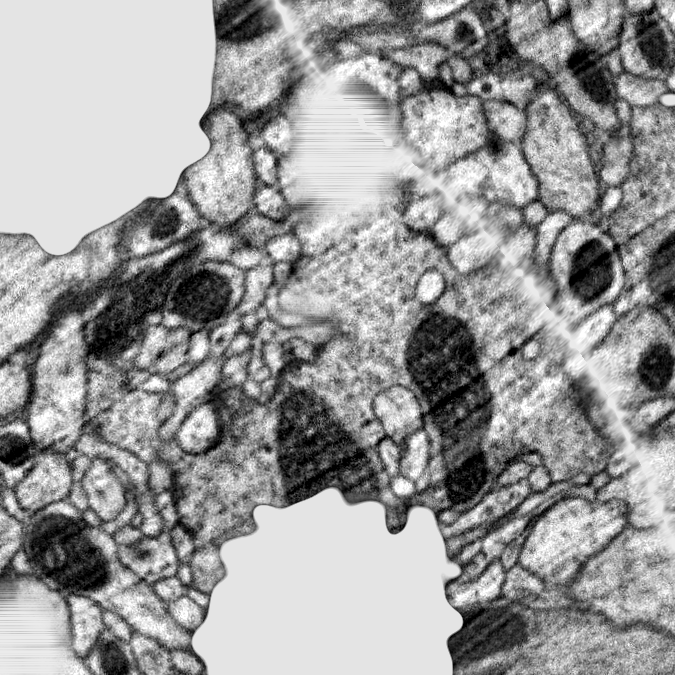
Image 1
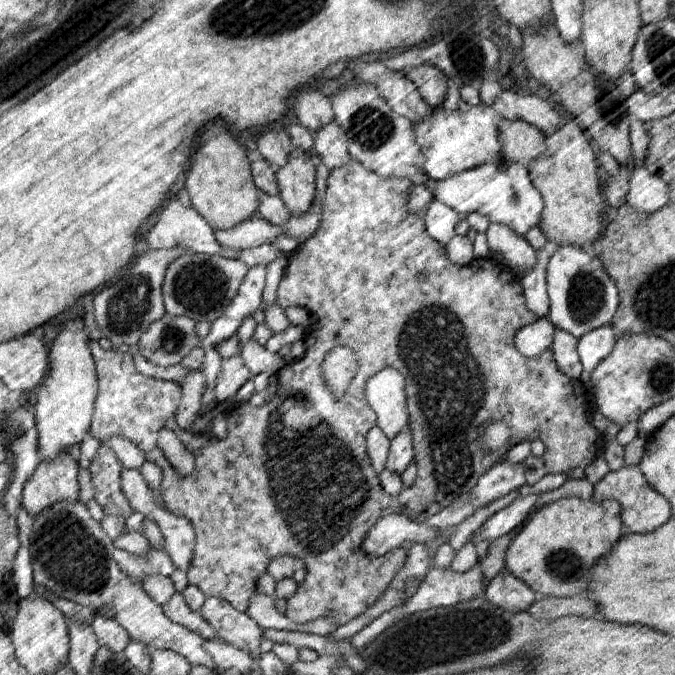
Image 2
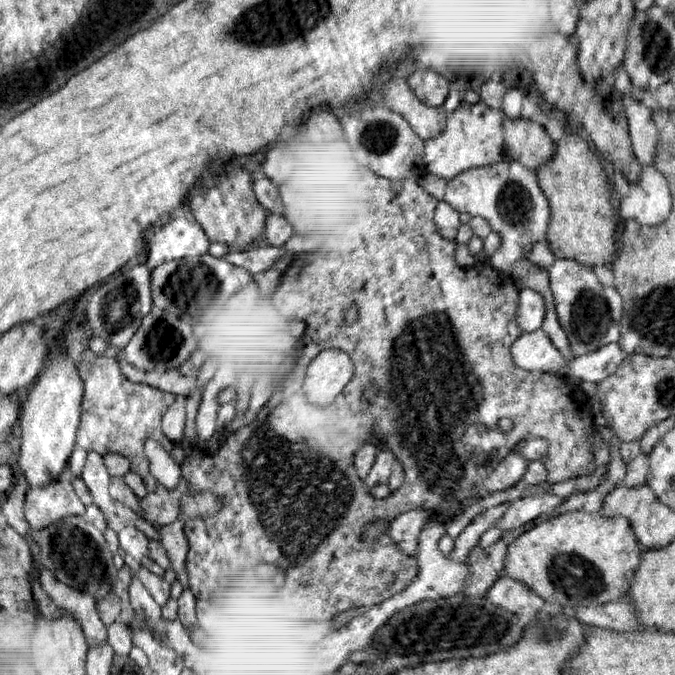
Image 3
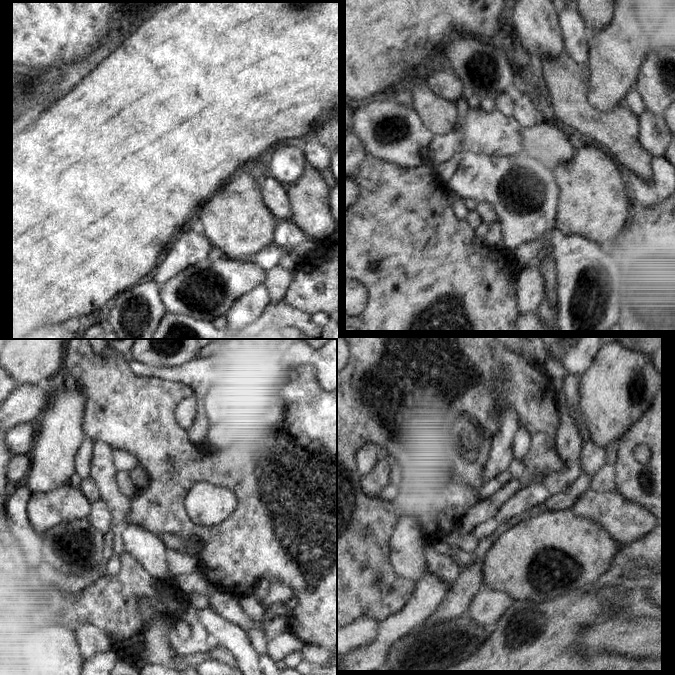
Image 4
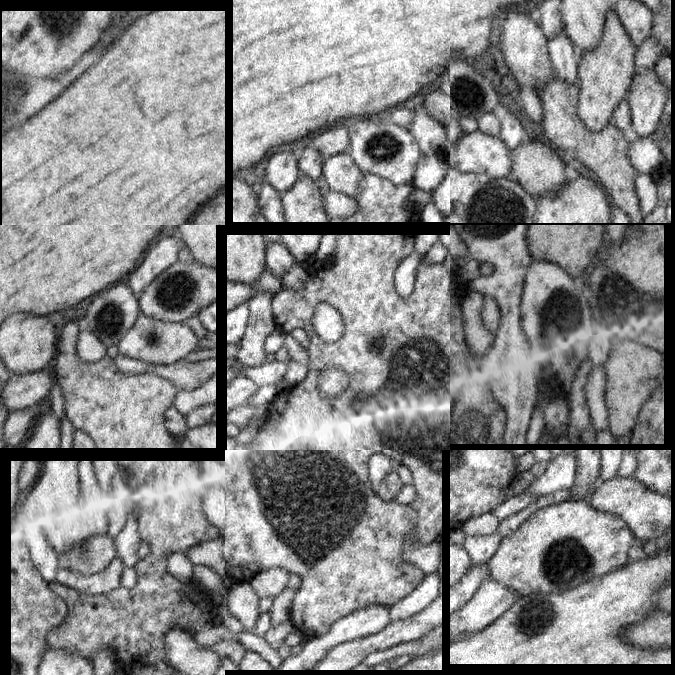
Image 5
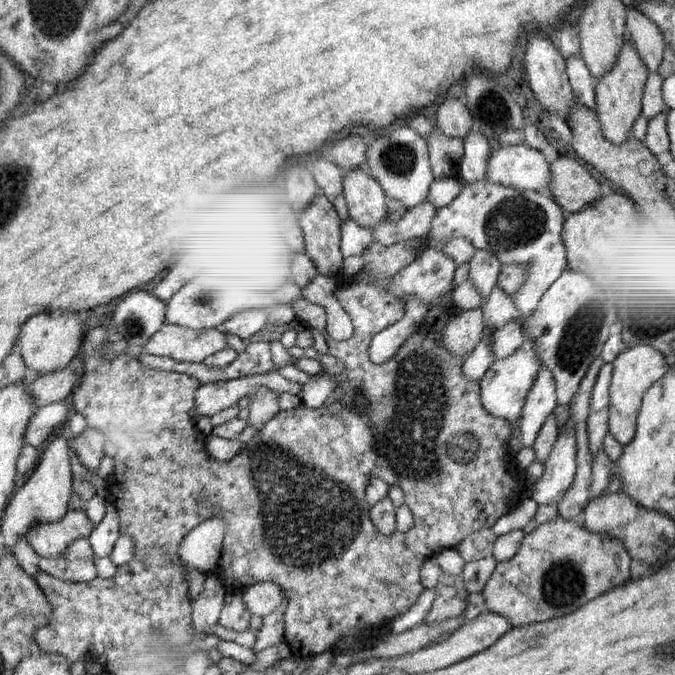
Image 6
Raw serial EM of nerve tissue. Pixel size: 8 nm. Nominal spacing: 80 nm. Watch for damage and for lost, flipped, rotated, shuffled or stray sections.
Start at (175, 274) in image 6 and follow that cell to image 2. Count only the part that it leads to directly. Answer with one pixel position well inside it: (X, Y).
(176, 227)

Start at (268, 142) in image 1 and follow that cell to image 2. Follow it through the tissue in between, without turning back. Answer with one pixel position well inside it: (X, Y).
(276, 147)

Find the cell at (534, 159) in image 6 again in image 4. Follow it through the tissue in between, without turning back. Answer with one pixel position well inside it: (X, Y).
(488, 134)

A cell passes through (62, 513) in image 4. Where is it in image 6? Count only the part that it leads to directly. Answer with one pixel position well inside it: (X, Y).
(50, 540)

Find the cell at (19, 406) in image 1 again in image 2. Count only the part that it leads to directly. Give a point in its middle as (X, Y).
(22, 364)

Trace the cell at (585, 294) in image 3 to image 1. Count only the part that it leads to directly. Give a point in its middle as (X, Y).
(585, 257)

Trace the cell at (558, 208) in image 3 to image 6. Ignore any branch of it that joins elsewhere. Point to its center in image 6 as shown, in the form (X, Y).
(599, 238)

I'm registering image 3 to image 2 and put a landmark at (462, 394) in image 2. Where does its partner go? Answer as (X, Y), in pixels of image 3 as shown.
(454, 399)

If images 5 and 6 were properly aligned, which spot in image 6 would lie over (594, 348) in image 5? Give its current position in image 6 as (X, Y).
(601, 351)

